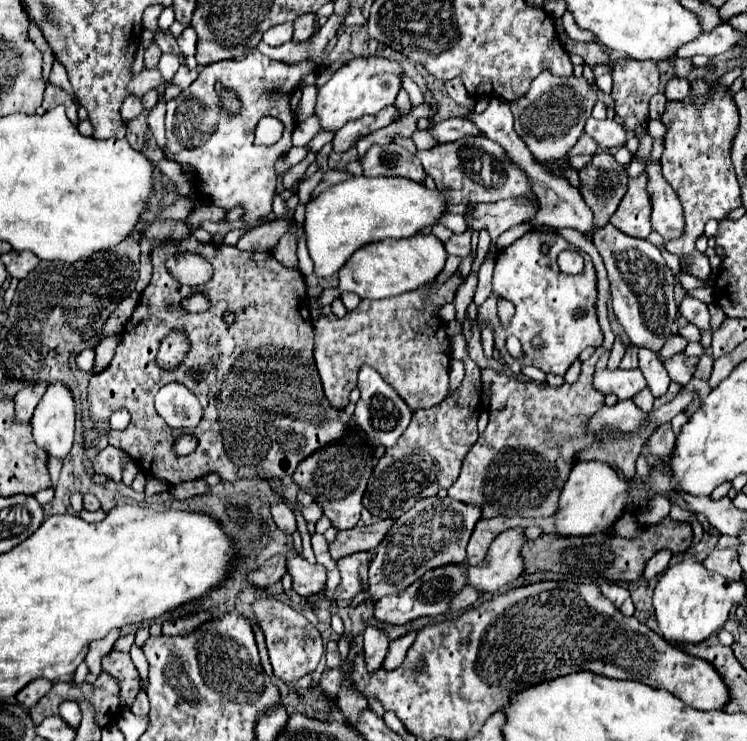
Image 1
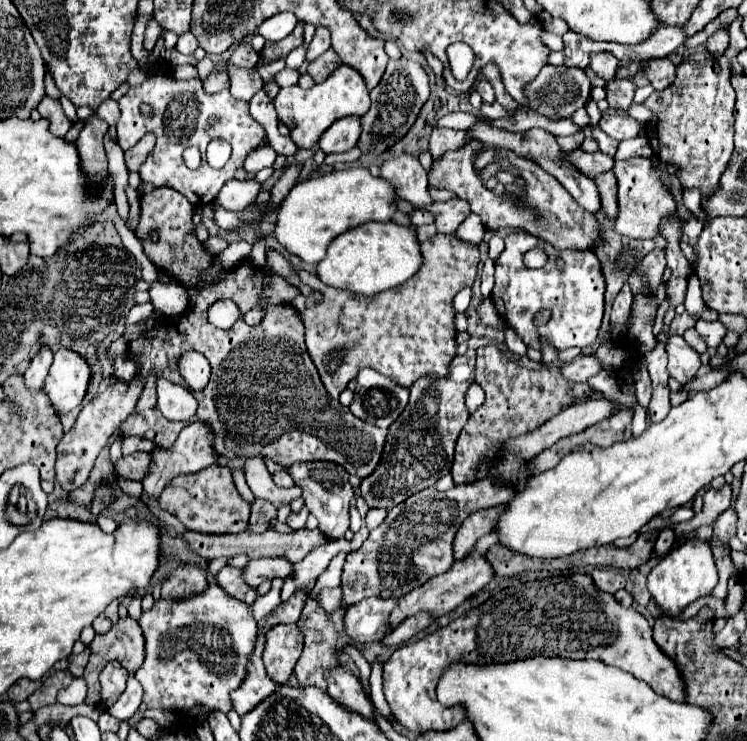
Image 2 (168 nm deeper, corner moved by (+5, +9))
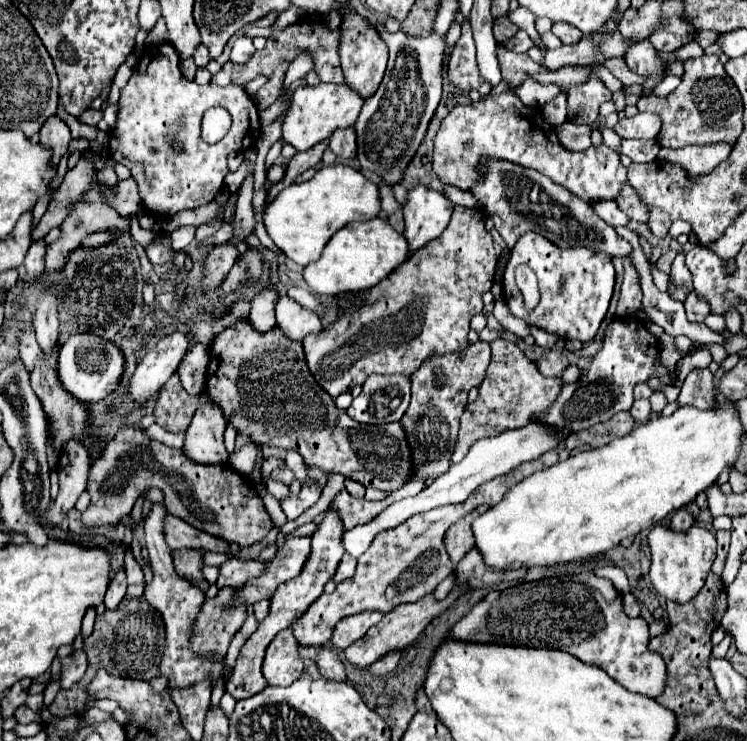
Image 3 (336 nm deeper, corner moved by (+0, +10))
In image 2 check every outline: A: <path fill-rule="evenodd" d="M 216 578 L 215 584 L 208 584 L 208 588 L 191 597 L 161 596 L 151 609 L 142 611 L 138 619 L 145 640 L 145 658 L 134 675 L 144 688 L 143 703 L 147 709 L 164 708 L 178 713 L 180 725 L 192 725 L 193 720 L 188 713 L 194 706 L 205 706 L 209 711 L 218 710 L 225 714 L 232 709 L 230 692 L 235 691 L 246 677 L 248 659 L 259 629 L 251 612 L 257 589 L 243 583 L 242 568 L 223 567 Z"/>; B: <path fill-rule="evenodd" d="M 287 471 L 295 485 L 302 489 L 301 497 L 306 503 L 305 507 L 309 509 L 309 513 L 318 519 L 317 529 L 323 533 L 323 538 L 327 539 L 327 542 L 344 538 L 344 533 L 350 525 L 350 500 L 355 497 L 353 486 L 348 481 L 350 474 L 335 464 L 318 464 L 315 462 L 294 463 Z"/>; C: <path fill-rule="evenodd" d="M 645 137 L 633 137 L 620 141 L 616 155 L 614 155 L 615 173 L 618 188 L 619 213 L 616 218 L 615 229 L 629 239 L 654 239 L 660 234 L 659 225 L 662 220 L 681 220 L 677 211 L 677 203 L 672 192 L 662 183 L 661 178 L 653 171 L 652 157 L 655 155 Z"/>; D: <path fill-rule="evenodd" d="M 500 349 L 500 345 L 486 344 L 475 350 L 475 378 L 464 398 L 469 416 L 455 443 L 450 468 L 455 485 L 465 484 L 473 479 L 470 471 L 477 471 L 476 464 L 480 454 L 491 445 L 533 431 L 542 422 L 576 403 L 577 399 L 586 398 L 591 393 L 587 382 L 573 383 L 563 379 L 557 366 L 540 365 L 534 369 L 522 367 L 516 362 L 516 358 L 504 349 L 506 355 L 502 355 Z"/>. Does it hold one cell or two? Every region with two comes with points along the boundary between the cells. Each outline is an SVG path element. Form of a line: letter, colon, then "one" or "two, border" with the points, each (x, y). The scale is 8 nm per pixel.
A: two, border (216, 582), (228, 595), (250, 606)
B: one
C: two, border (651, 159), (645, 156), (633, 156), (615, 161)
D: two, border (474, 382), (482, 389), (485, 398), (479, 407), (469, 414)

